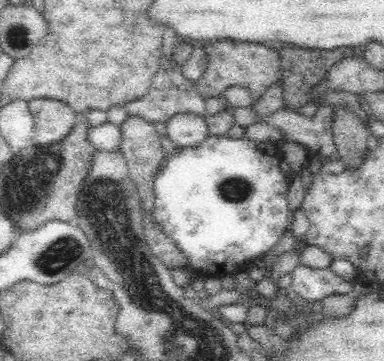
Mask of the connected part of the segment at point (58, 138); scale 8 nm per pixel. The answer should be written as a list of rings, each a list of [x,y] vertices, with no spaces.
[[[47,98],[29,100],[34,117],[34,146],[57,144],[67,138],[79,116],[63,101]]]

